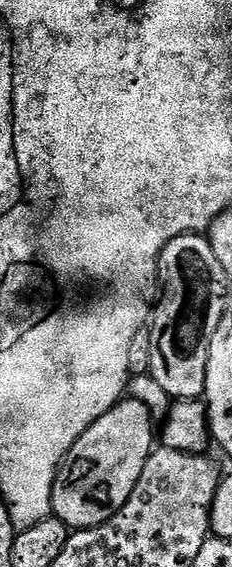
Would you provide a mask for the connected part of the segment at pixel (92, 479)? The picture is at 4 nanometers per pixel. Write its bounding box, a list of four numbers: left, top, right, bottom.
[52,398,156,529]

